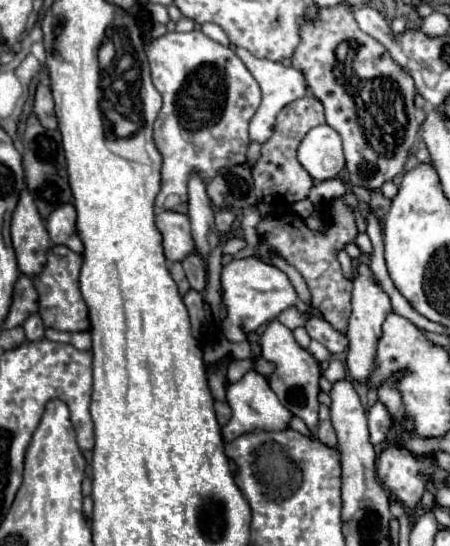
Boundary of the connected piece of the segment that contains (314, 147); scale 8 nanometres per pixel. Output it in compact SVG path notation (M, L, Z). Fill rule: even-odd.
M327 124L313 128L303 138L297 158L301 166L313 176L313 180L323 182L337 178L345 168L341 136Z

